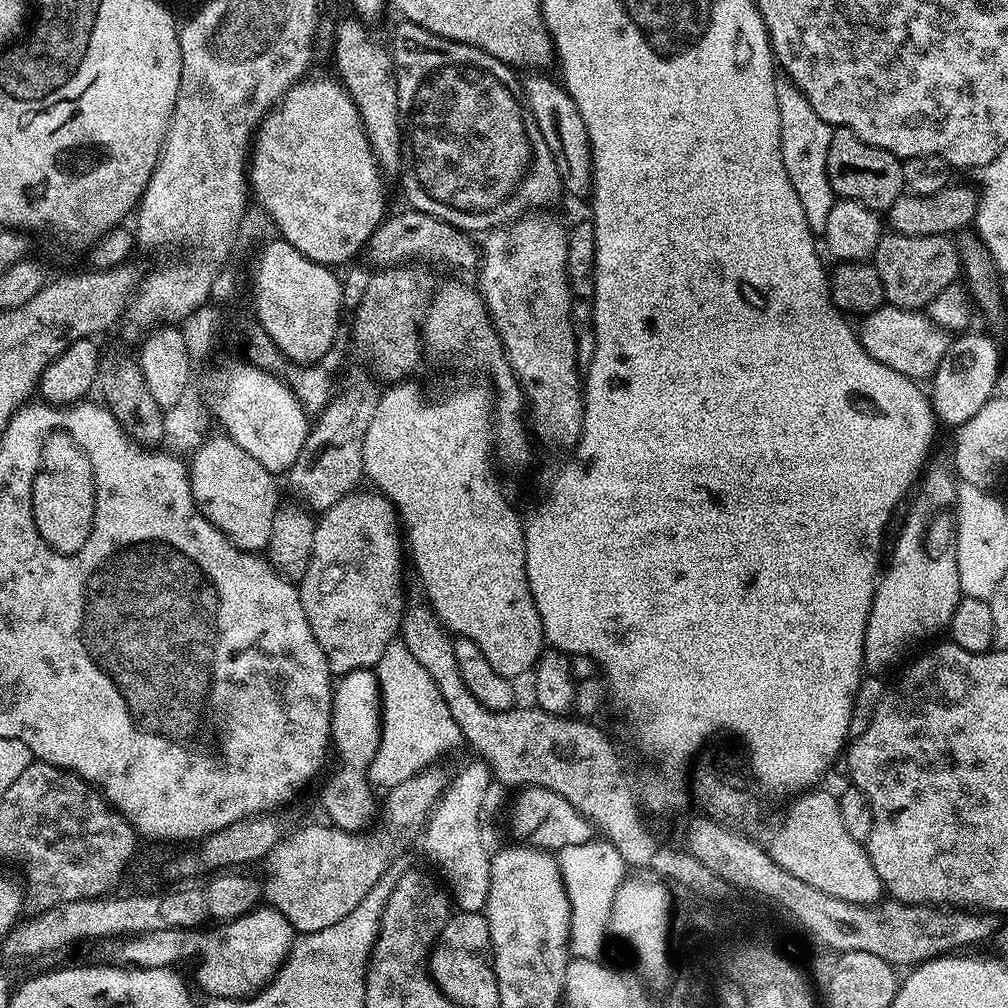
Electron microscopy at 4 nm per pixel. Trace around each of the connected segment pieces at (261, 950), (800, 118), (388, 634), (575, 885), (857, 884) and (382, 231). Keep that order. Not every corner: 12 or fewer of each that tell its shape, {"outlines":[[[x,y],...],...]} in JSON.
{"outlines":[[[269,906],[204,932],[114,942],[105,959],[166,968],[200,956],[213,999],[245,999],[279,972],[296,932]],[[781,79],[786,174],[813,233],[838,199],[826,174],[834,128]],[[396,509],[316,520],[302,610],[334,674],[375,669],[406,607]],[[605,838],[557,851],[569,953],[597,959],[626,879]],[[809,790],[762,829],[770,858],[842,902],[882,885],[839,799]],[[424,211],[381,221],[366,245],[376,268],[426,258],[479,267],[473,237]]]}

